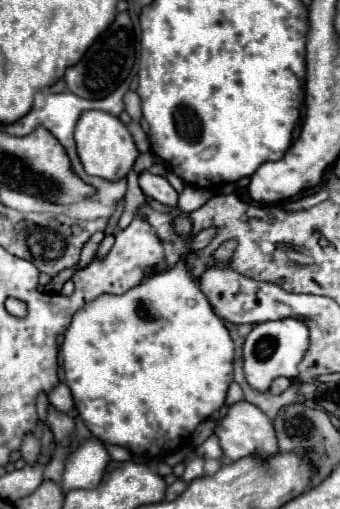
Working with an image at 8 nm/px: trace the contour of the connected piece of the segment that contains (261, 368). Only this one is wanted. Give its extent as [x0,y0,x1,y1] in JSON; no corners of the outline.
[244,319,308,393]

